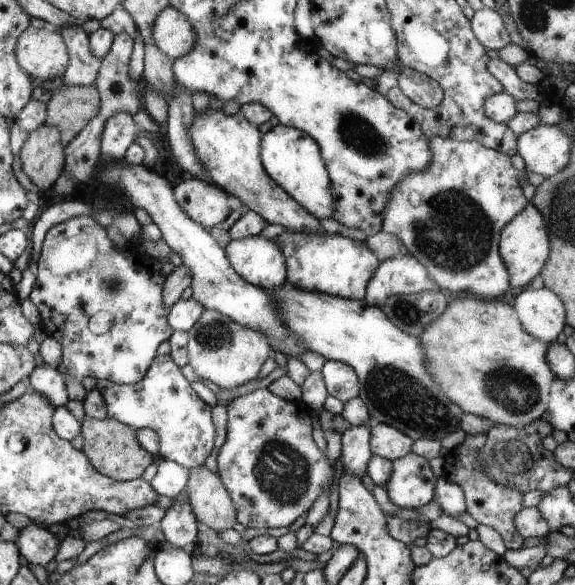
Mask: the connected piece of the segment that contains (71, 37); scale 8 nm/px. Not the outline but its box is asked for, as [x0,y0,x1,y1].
[58,27,102,86]

